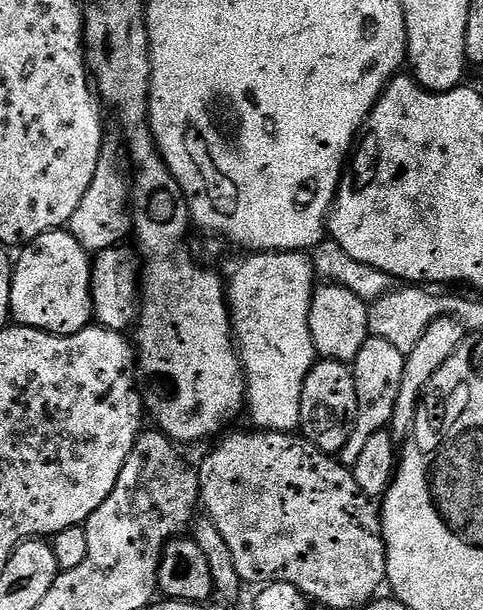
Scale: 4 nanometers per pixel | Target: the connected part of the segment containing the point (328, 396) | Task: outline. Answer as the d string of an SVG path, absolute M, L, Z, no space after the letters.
M318 360L303 383L300 436L306 437L319 451L340 454L353 433L359 411L359 395L355 391L353 370L339 361Z

